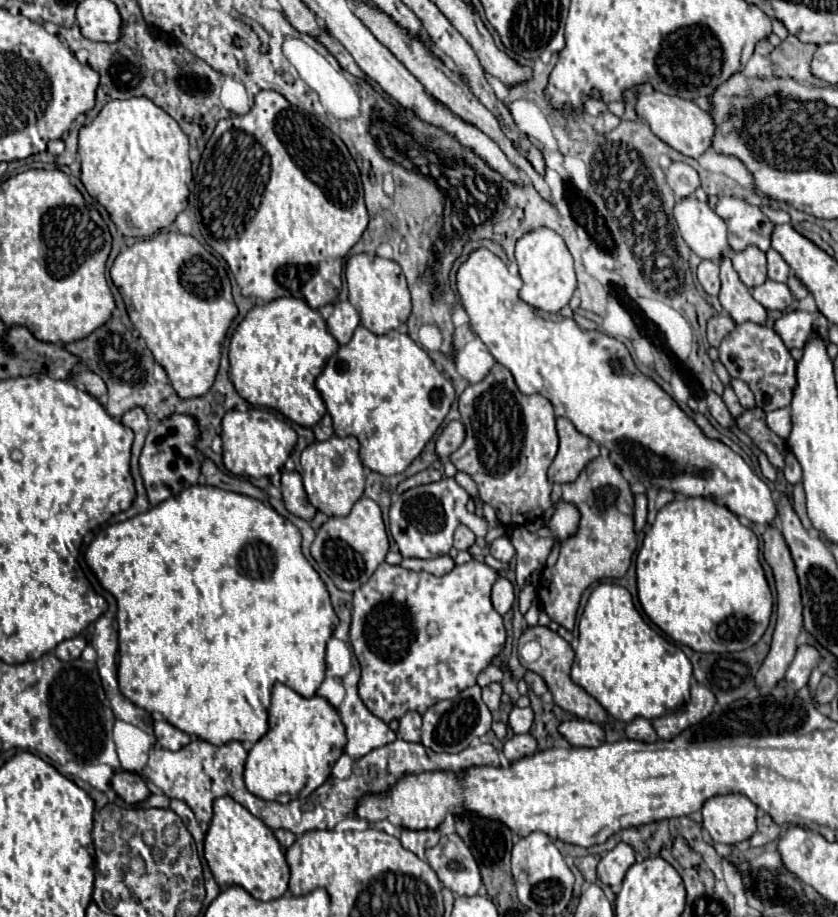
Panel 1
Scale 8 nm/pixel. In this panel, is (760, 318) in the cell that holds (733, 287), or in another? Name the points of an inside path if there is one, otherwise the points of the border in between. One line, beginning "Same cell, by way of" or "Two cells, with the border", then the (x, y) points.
Same cell, by way of (748, 301)

